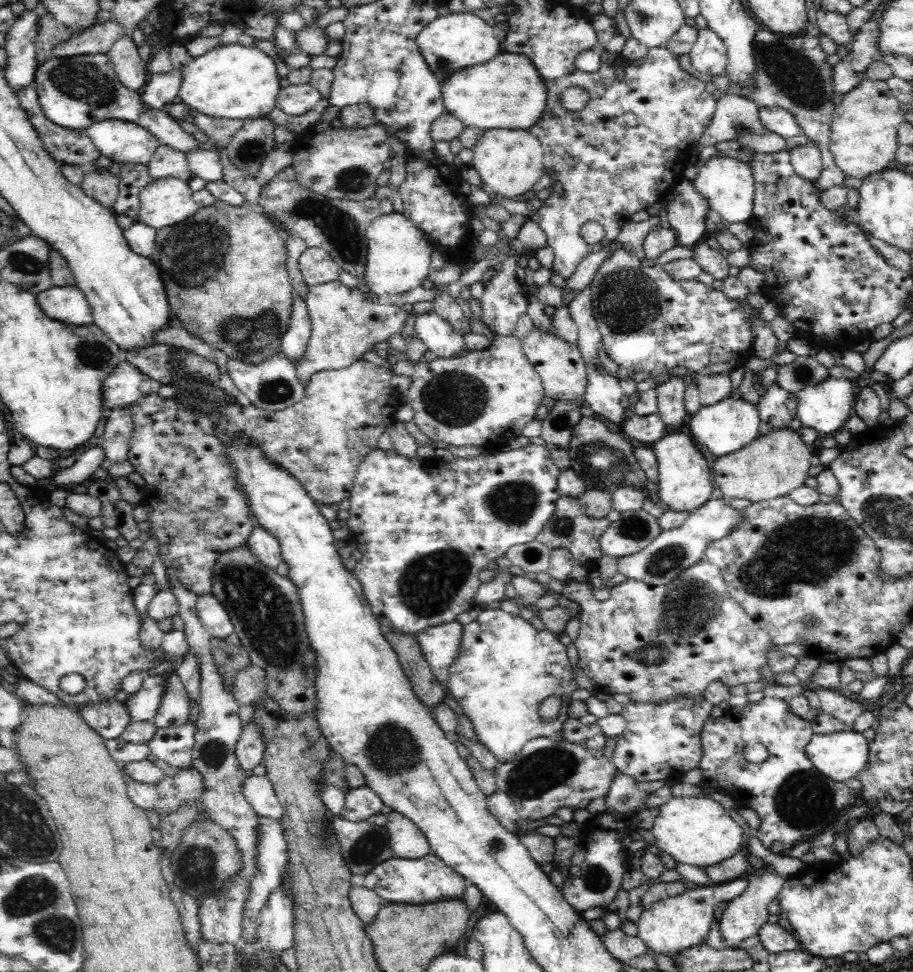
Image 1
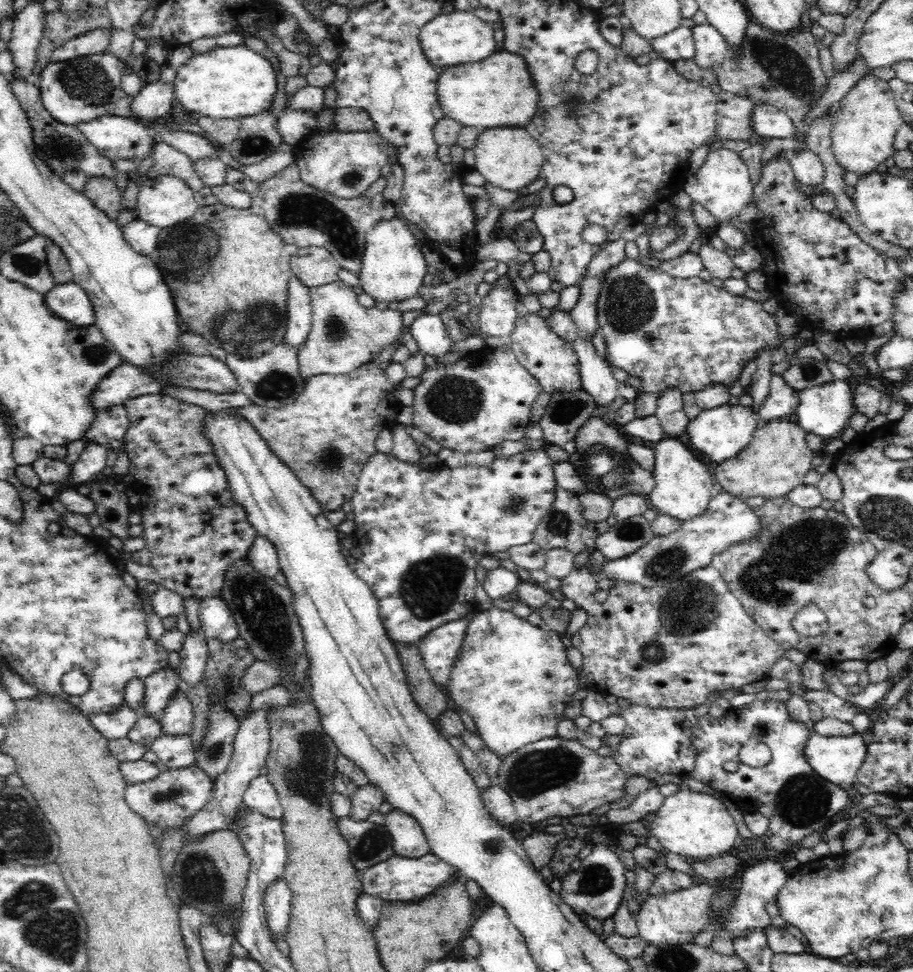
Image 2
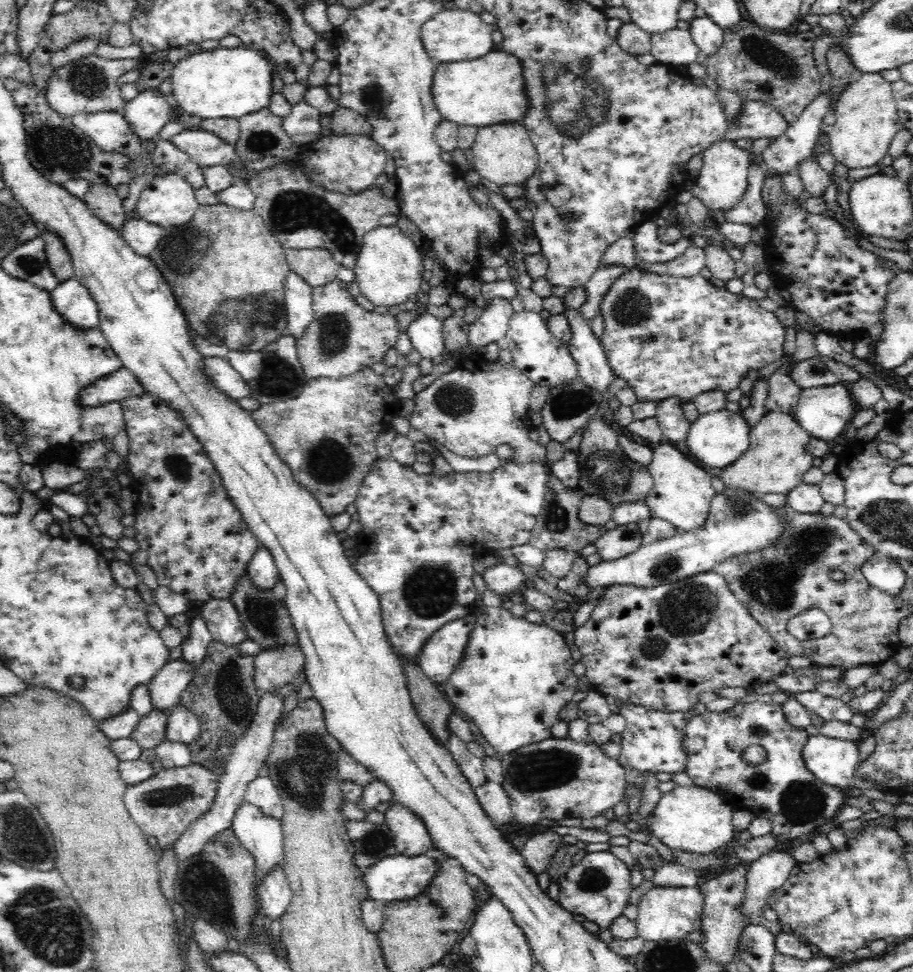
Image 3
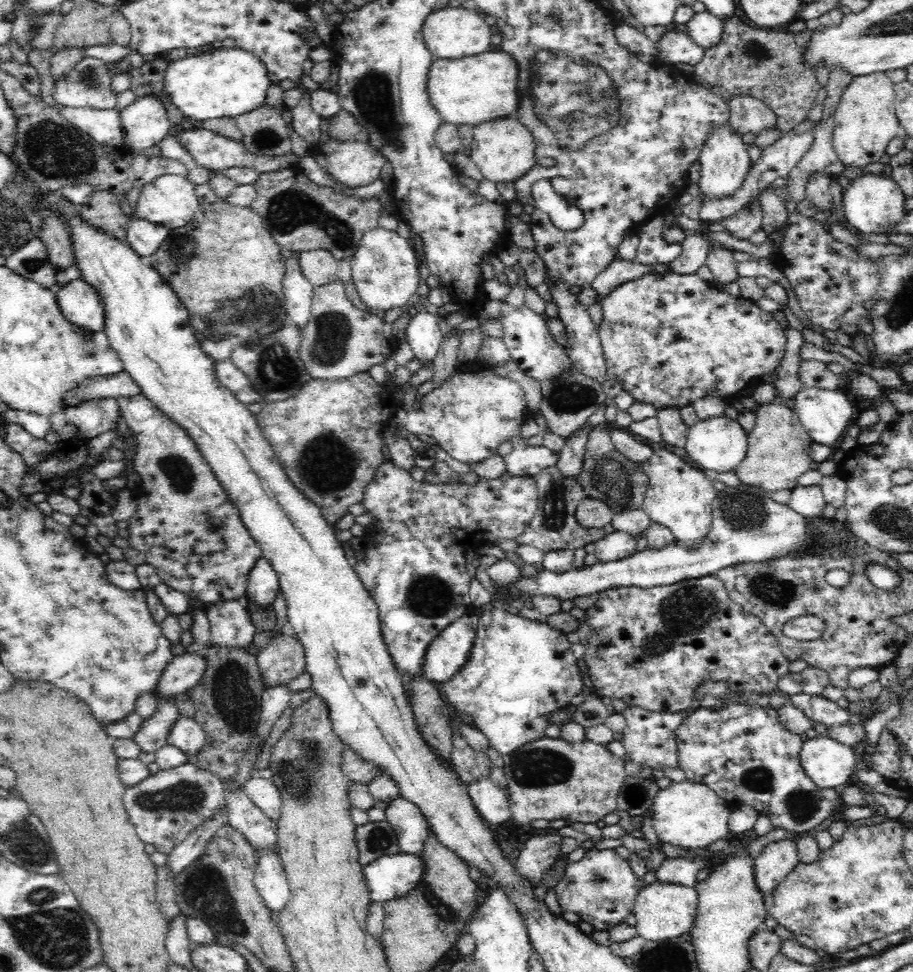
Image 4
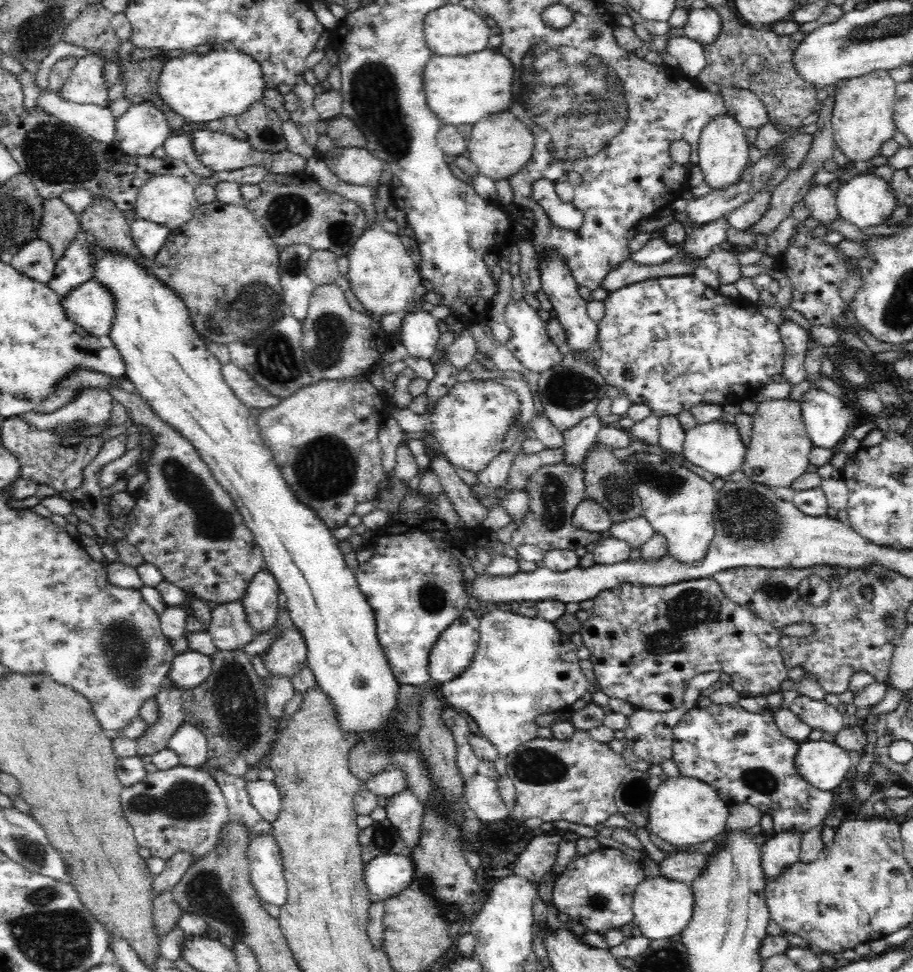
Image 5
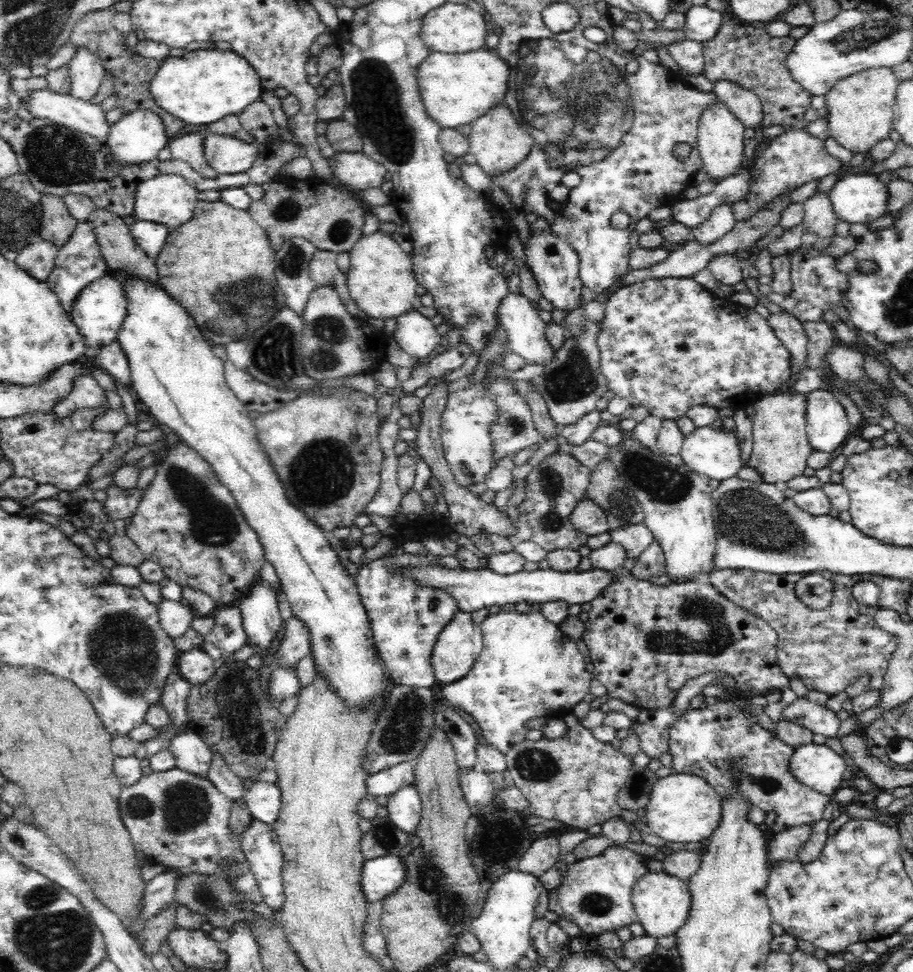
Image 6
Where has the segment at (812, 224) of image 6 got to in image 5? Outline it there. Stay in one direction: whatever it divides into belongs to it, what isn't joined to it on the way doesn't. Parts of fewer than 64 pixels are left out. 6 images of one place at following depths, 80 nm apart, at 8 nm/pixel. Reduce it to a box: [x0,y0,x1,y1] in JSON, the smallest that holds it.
[803,184,839,225]

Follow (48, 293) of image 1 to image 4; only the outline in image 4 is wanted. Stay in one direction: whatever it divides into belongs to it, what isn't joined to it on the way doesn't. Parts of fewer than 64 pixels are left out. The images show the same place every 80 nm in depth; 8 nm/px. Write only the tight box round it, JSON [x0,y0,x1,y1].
[55,279,106,333]

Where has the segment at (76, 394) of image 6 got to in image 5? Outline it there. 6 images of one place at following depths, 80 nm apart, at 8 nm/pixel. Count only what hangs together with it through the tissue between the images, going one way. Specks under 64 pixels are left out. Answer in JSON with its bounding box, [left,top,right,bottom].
[19,389,115,430]

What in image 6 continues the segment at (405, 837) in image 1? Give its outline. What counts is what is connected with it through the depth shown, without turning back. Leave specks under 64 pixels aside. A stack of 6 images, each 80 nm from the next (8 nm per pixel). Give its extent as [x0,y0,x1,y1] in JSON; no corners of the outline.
[388,784,421,835]

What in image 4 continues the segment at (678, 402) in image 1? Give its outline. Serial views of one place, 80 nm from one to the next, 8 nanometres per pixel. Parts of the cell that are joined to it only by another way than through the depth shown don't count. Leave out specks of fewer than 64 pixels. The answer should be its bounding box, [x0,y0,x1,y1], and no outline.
[657,407,689,453]

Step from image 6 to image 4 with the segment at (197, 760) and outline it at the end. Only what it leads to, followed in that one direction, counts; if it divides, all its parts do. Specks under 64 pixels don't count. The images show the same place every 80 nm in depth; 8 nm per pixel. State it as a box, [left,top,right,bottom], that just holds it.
[167,715,205,760]

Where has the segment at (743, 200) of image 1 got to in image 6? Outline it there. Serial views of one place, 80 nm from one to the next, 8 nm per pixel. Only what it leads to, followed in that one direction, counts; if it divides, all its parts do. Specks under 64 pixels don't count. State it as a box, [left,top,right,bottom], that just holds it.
[697,99,745,180]

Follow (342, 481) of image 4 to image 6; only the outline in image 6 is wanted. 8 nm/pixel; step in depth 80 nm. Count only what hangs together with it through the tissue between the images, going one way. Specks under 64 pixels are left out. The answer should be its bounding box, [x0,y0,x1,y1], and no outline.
[253,388,384,533]

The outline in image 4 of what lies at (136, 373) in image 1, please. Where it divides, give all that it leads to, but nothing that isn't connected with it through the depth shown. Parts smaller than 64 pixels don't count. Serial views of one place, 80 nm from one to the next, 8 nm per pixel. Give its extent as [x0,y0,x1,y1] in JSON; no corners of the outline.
[66,371,141,406]

